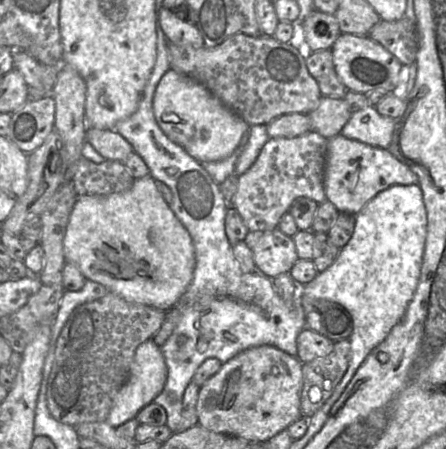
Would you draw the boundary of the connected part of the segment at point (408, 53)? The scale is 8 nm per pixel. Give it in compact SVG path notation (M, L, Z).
M405 16L395 21L381 19L368 35L394 55L402 65L409 66L416 62L419 49L417 25Z

